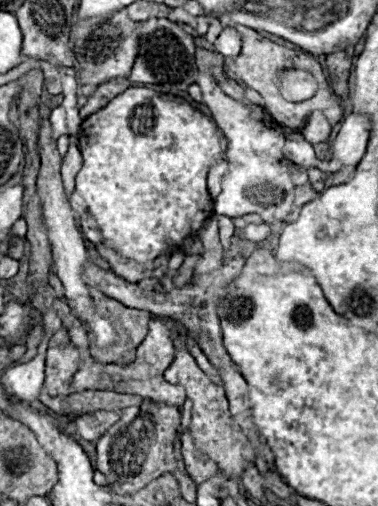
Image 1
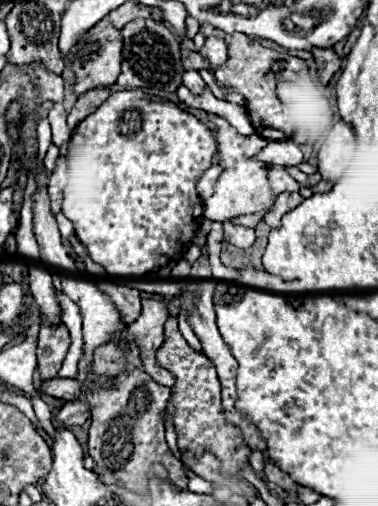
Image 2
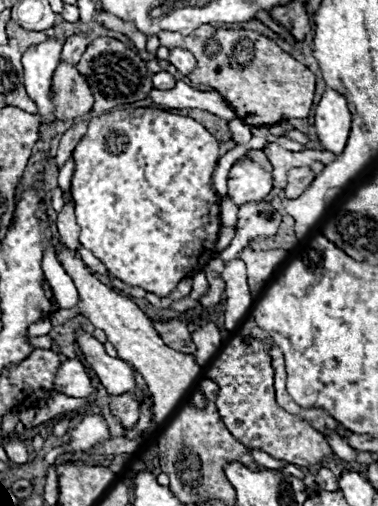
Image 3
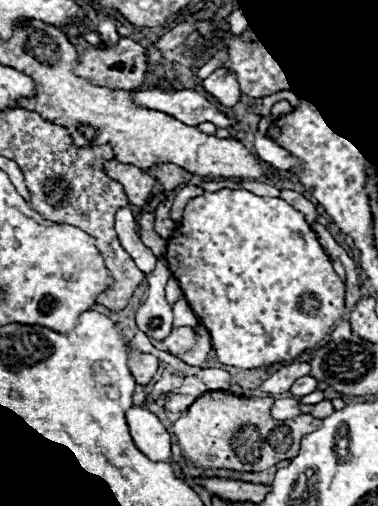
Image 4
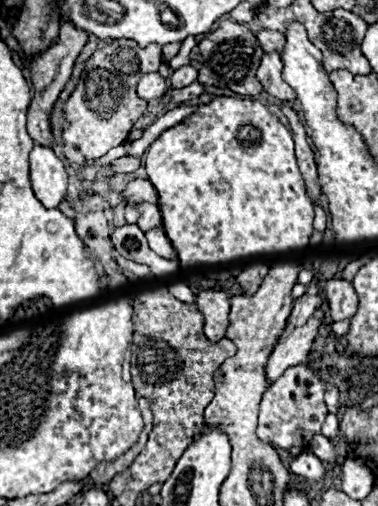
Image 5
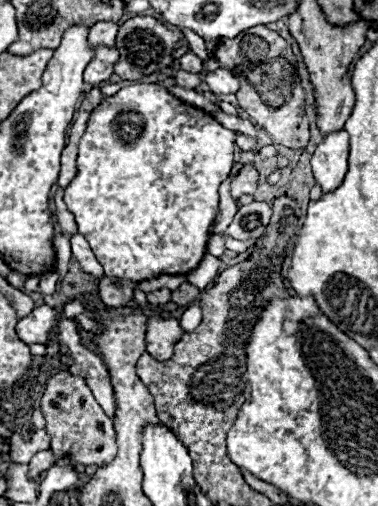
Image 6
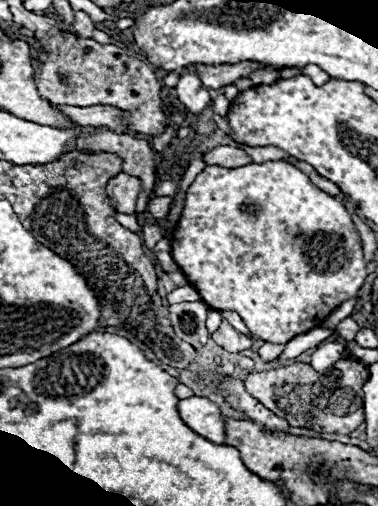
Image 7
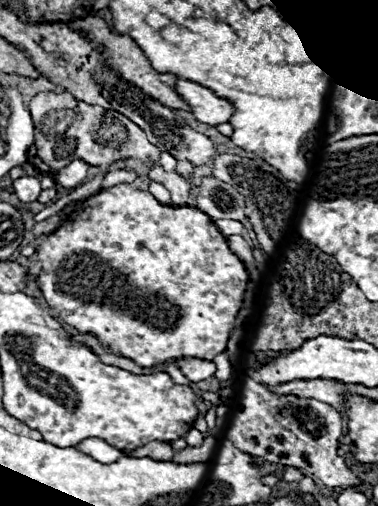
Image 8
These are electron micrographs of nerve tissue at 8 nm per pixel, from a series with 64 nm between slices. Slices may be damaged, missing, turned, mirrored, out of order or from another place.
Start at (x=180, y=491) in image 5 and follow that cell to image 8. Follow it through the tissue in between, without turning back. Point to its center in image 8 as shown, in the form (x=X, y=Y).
(x=325, y=357)

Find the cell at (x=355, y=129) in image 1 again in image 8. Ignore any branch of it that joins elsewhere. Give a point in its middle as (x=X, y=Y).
(x=210, y=107)

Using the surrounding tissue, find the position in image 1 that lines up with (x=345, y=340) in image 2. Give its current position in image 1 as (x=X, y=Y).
(x=353, y=360)

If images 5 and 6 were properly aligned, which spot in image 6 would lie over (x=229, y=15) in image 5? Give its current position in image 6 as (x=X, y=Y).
(x=150, y=6)

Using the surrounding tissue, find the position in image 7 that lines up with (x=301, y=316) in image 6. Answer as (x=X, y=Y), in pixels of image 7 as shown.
(x=82, y=325)

